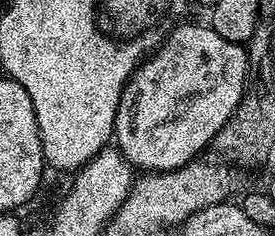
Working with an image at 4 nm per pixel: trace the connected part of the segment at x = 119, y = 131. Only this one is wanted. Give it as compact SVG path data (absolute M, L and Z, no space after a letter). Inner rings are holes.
M187 24L175 25L170 31L165 42L158 47L153 56L147 57L142 65L134 71L134 77L124 88L122 99L118 105L116 114L116 124L114 125L113 141L116 143L116 149L122 153L131 166L142 172L157 172L159 170L175 170L184 164L195 161L199 157L198 154L205 146L209 147L215 136L220 132L220 128L224 124L228 124L228 120L237 112L238 106L242 103L242 99L246 97L246 83L250 76L250 55L247 47L240 42L232 40L224 40L224 36L220 36L209 25L202 26L186 26Z

